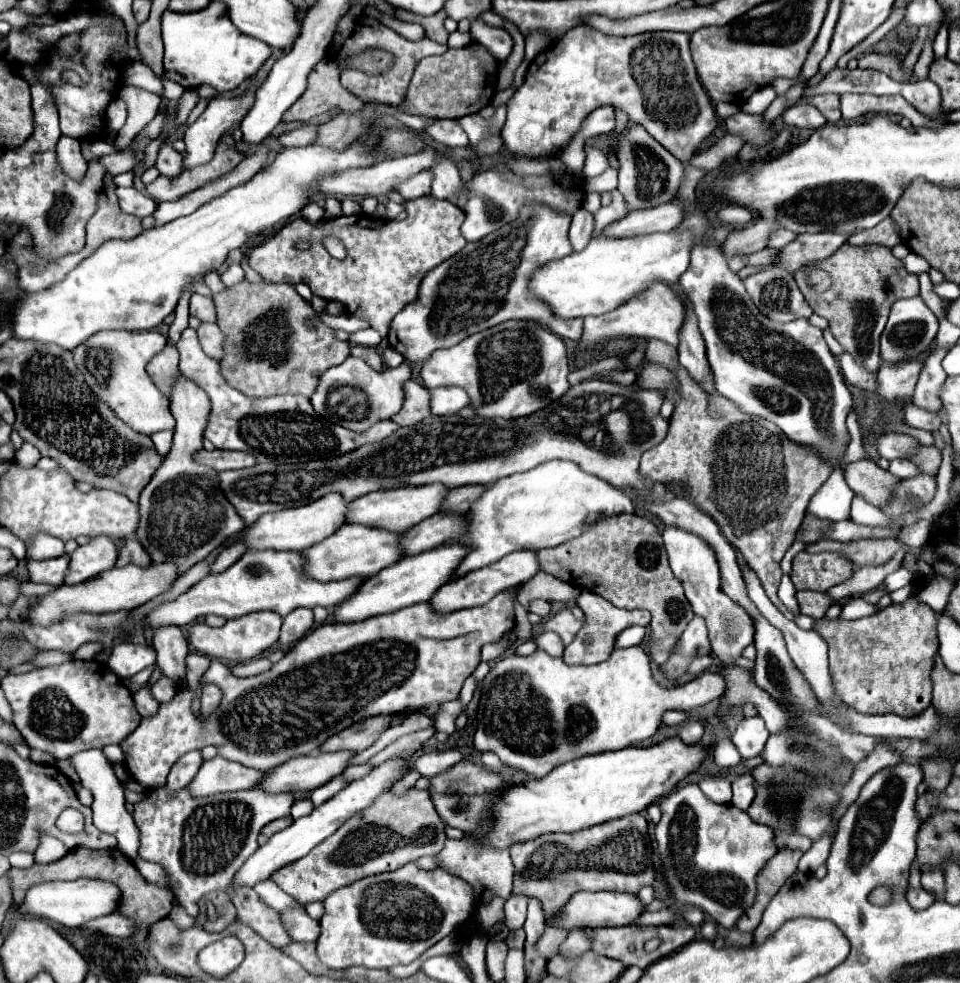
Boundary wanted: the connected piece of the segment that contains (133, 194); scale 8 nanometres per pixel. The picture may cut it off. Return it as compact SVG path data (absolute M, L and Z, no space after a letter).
M118 187L116 195L120 199L120 209L124 213L130 213L136 217L146 217L146 215L152 215L156 211L154 199L148 199L136 187Z

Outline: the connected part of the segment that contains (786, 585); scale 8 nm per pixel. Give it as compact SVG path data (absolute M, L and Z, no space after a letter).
M783 575L778 588L778 597L788 610L793 613L799 613L799 606L795 594L796 589L790 579L790 576Z

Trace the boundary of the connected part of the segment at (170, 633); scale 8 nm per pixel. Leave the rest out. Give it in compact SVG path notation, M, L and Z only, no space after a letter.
M160 625L152 629L152 647L156 649L156 665L170 677L174 683L184 683L186 675L186 655L188 641L178 625Z

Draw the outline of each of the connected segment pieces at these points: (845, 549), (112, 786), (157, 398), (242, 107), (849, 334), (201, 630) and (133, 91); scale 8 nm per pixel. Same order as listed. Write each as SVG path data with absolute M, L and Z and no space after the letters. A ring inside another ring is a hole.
M820 539L812 545L806 545L806 551L830 549L830 551L846 553L854 561L854 569L858 569L862 565L880 565L888 561L896 553L898 547L900 547L898 541L894 539L860 539L852 543L836 543L836 541Z
M88 749L88 751L80 751L76 755L72 755L70 765L76 769L80 783L92 791L94 795L94 803L92 803L92 813L94 813L94 825L102 831L102 833L110 833L118 839L118 849L124 851L124 855L128 855L128 859L136 857L136 847L138 843L138 827L132 819L132 815L126 811L124 807L124 785L118 781L118 777L112 771L112 763L104 757L104 753L100 749Z
M100 331L76 347L74 361L82 371L88 387L94 395L108 403L114 415L128 427L142 435L152 435L156 431L174 429L176 421L170 413L170 403L164 393L154 385L146 371L146 365L154 355L158 355L166 345L166 337L158 331Z
M252 79L252 83L250 83L250 87L246 87L244 89L244 93L240 93L240 95L236 95L236 97L232 97L232 99L228 99L228 97L218 97L218 99L212 99L210 103L208 103L208 107L204 109L204 113L188 127L188 131L186 131L186 135L184 135L184 143L186 143L186 147L188 147L188 155L186 155L186 169L188 167L194 167L194 163L206 163L208 159L212 159L212 155L214 155L214 149L216 149L216 145L218 145L218 141L220 141L220 137L228 131L228 129L232 129L234 125L238 125L244 117L246 117L246 113L252 109L252 105L254 105L254 101L256 101L256 91L260 89L260 81L258 79Z
M888 217L872 229L858 231L858 235L852 235L832 257L818 263L808 263L798 273L794 273L794 279L800 291L804 293L808 305L814 309L814 313L828 319L830 331L840 341L840 345L856 361L864 363L864 367L868 367L870 371L880 369L878 341L888 321L890 307L898 299L918 295L918 277L908 273L902 267L902 261L896 259L890 251L900 241L902 239L896 235L894 223ZM866 243L878 243L878 245L866 245Z
M258 611L258 613L248 613L244 617L236 617L226 621L226 625L212 629L206 627L206 623L198 623L192 625L190 629L190 643L194 645L196 651L208 655L208 657L216 657L216 659L224 659L224 661L248 661L252 657L256 657L258 653L262 653L264 649L272 647L278 641L280 635L280 625L282 625L282 617L274 615L272 611Z
M122 85L118 97L124 99L124 103L128 105L128 119L112 143L116 151L128 147L134 137L138 137L138 133L154 119L160 103L158 95L152 95L136 85Z

